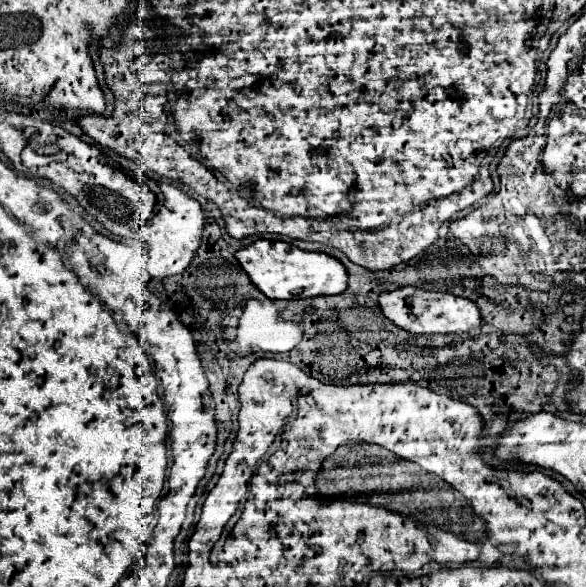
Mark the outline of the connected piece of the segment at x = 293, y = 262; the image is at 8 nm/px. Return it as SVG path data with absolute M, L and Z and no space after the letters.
M256 240L248 248L238 250L236 258L256 288L268 298L296 300L314 296L338 296L348 288L348 272L340 260L324 252L300 250L288 242Z

